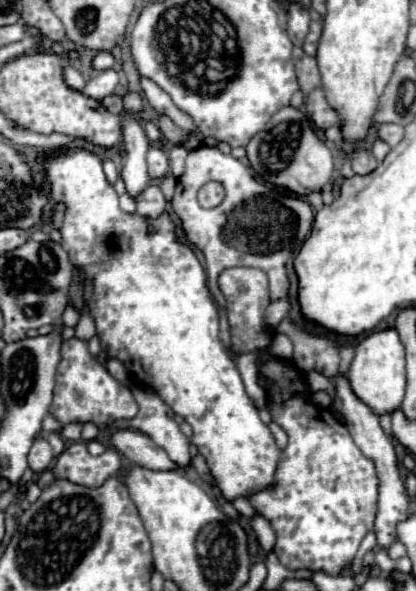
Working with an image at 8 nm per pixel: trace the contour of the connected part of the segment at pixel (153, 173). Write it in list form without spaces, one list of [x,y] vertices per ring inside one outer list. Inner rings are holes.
[[[149,147],[147,153],[147,165],[149,165],[149,177],[157,179],[157,177],[165,177],[169,173],[169,159],[167,153],[161,147]]]

